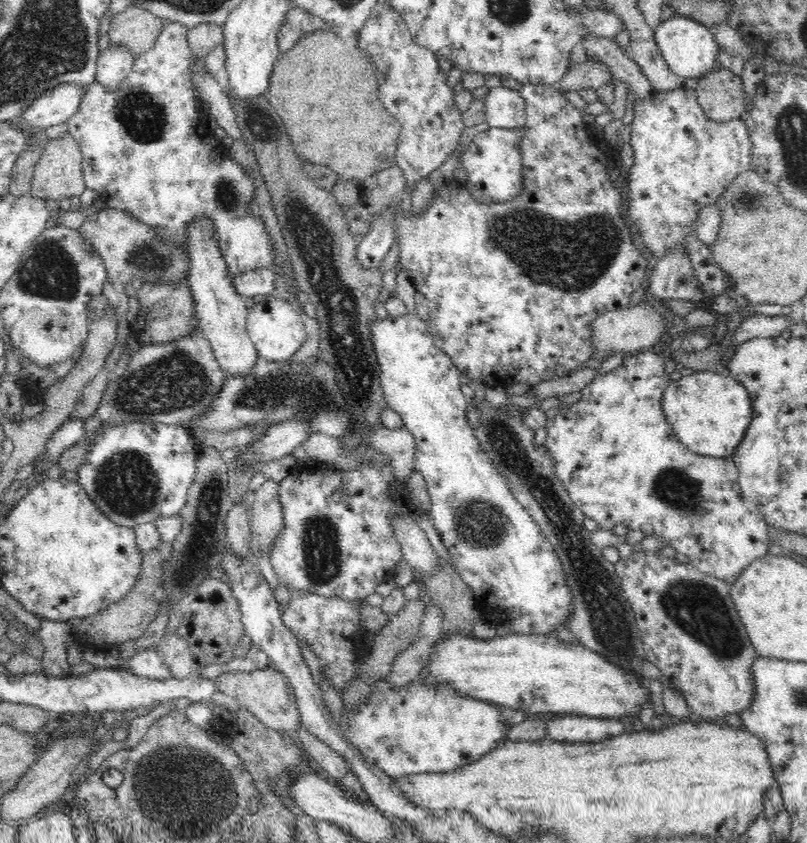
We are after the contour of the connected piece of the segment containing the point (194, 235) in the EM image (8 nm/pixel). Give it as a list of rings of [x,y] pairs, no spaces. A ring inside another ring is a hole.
[[[208,218],[196,219],[187,224],[186,231],[186,243],[188,243],[188,249],[190,249],[190,252],[188,252],[189,272],[186,281],[193,294],[194,305],[196,305],[194,306],[194,313],[196,313],[196,319],[198,319],[197,326],[209,340],[213,353],[216,355],[216,360],[220,363],[222,369],[226,370],[230,375],[248,375],[249,377],[259,357],[255,344],[250,340],[247,333],[249,309],[245,306],[245,299],[234,288],[232,282],[234,275],[228,270],[228,265],[224,261],[224,257],[222,257],[213,222]]]

